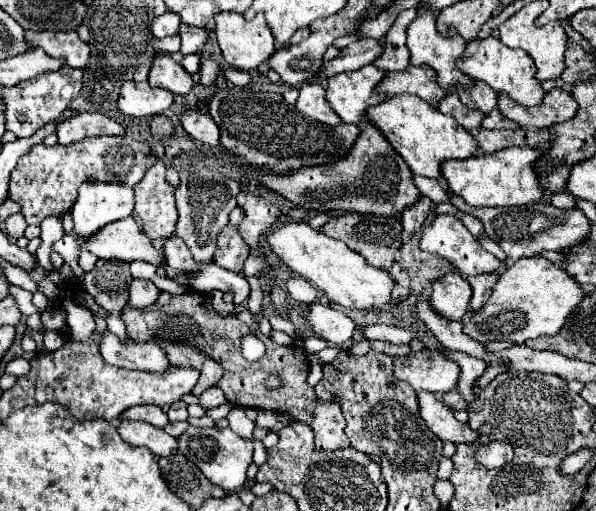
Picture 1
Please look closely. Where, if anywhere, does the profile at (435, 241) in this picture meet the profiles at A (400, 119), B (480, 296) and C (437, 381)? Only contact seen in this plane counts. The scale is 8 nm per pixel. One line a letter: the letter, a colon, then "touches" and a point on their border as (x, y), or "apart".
A: apart
B: touches (483, 273)
C: apart

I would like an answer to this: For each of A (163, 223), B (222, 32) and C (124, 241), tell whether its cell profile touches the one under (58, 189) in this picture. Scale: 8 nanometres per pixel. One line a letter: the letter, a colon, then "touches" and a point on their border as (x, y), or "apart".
A: touches (144, 174)
B: apart
C: apart

